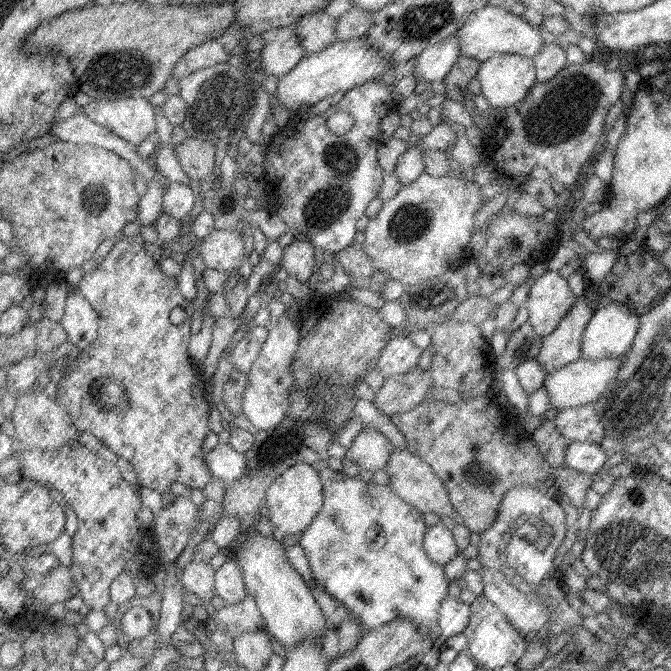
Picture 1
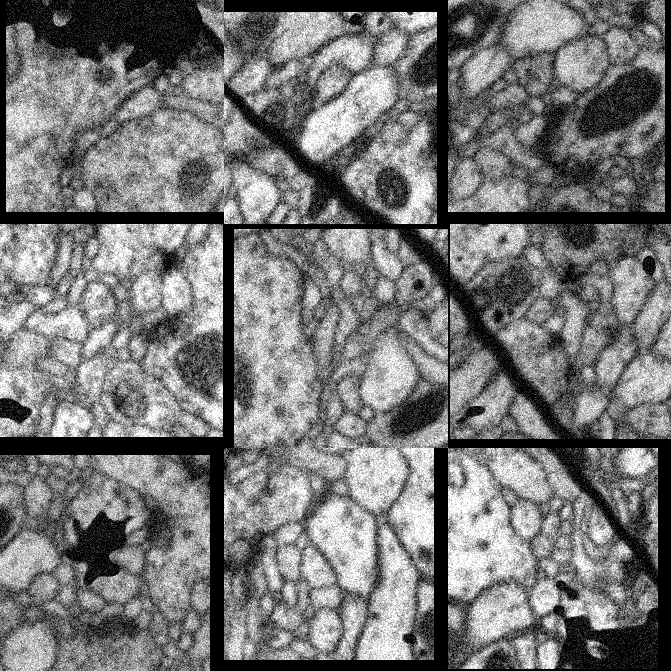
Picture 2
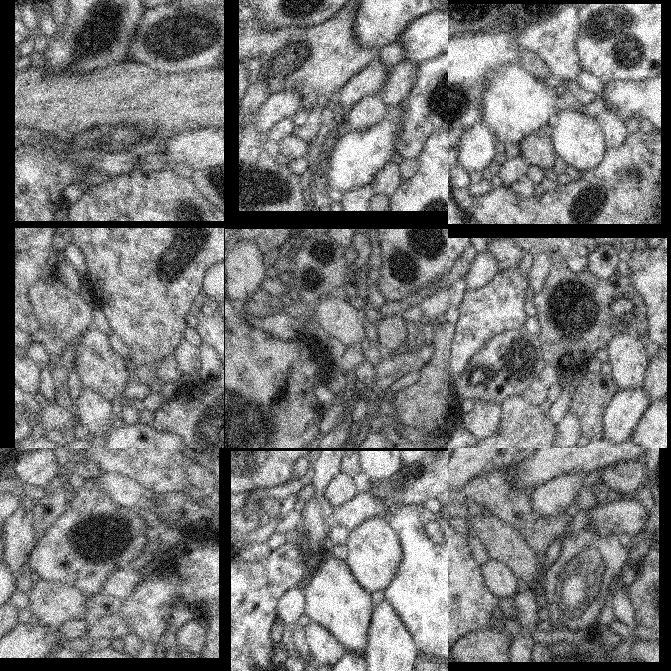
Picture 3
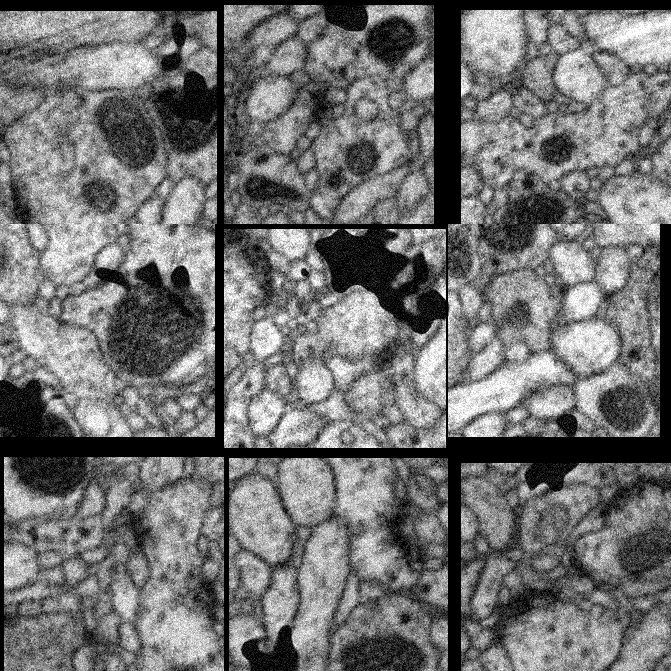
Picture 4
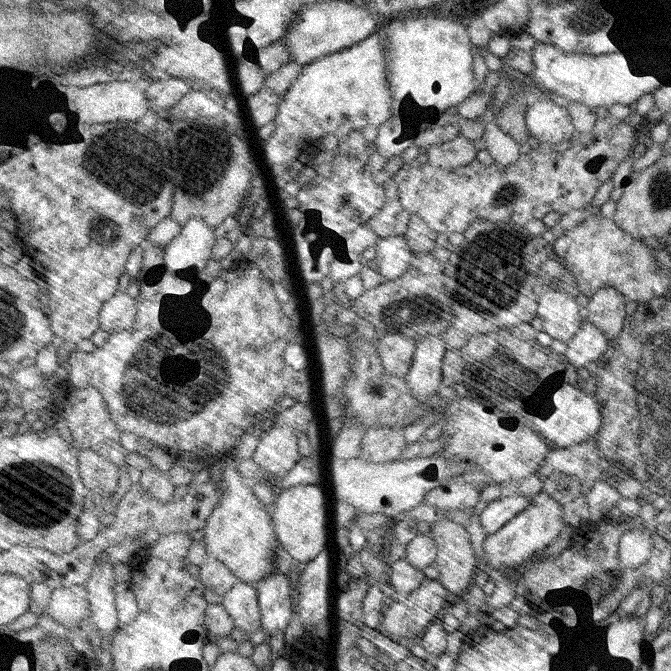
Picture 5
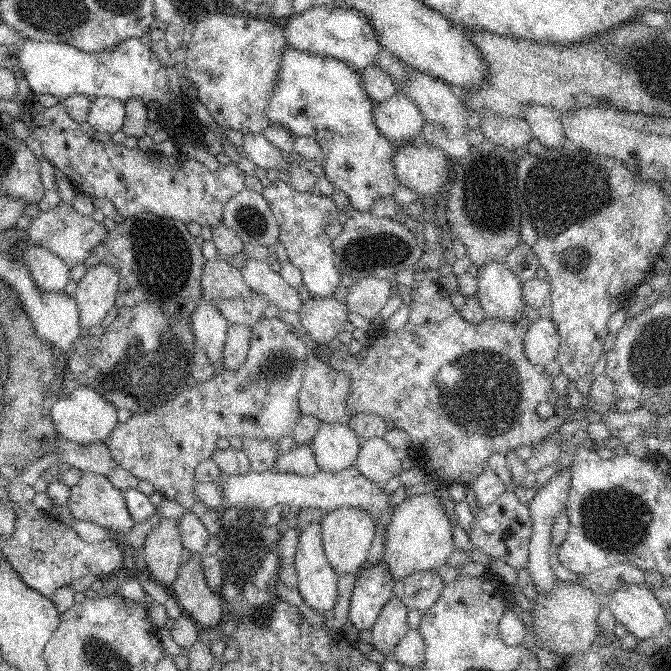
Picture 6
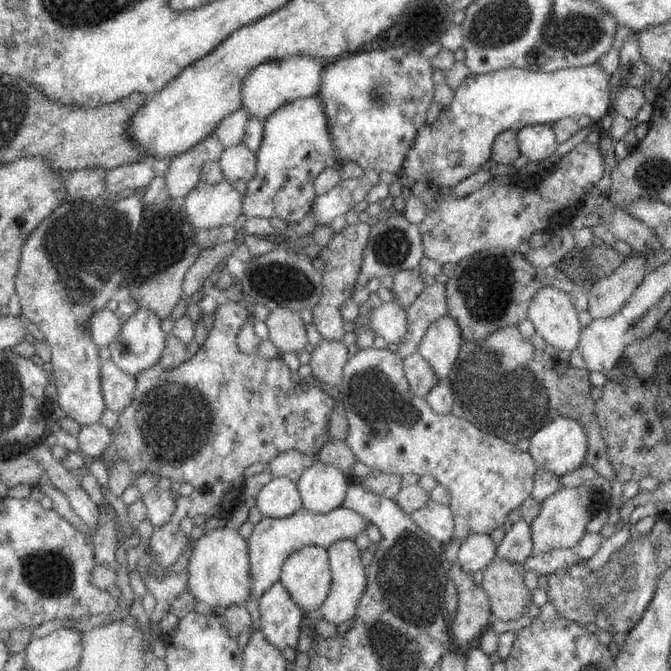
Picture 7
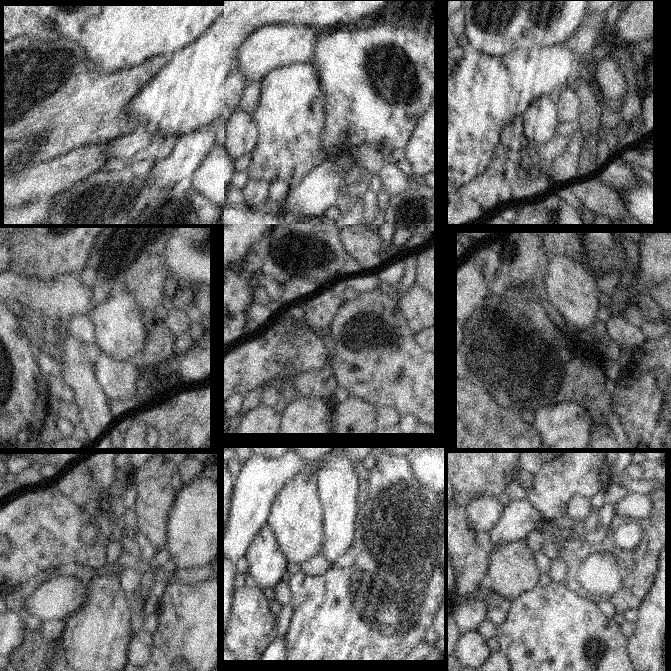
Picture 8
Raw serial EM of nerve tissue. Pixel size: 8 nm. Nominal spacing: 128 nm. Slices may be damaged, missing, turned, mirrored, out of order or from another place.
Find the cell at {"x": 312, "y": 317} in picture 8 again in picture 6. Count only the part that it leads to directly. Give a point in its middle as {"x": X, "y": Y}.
{"x": 321, "y": 320}

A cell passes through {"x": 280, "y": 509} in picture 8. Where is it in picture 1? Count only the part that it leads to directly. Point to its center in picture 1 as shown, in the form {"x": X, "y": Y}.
{"x": 293, "y": 501}

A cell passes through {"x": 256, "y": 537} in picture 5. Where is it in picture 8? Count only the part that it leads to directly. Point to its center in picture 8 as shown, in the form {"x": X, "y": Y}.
{"x": 198, "y": 527}

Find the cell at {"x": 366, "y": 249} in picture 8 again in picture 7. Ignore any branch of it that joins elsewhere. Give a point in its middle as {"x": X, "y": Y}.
{"x": 396, "y": 246}

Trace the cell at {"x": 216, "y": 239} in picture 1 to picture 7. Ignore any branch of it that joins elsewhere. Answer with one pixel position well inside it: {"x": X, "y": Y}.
{"x": 288, "y": 329}

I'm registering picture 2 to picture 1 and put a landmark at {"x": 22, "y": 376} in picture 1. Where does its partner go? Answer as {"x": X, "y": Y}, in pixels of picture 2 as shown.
{"x": 116, "y": 351}

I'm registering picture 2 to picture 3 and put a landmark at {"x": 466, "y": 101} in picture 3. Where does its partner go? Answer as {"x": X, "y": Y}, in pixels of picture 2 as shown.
{"x": 461, "y": 39}

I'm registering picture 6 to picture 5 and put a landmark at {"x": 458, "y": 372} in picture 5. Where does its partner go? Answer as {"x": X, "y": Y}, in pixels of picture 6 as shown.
{"x": 182, "y": 365}

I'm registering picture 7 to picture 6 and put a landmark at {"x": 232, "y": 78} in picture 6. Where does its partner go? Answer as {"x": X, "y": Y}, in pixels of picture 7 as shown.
{"x": 395, "y": 106}

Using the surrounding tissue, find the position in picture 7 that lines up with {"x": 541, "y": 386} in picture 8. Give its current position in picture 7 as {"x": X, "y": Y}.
{"x": 522, "y": 413}

